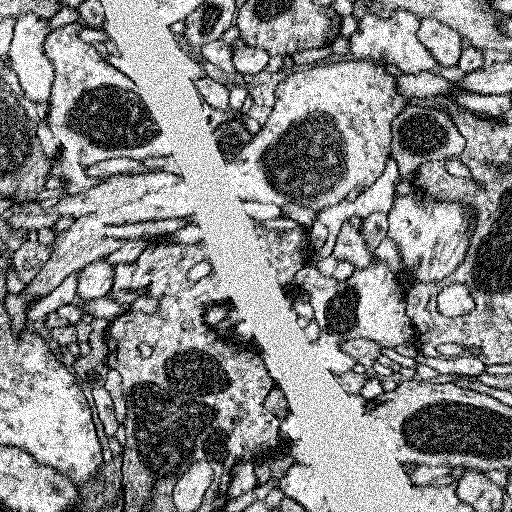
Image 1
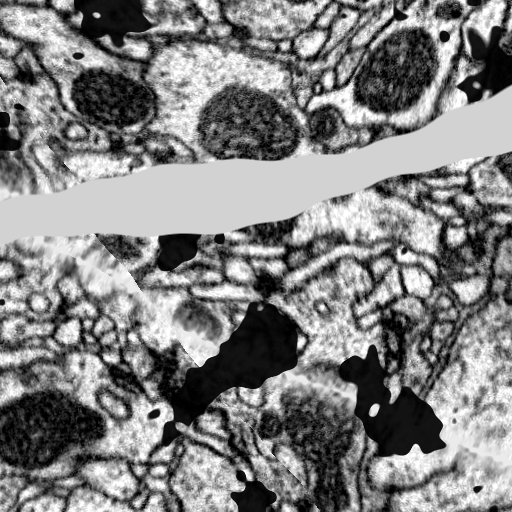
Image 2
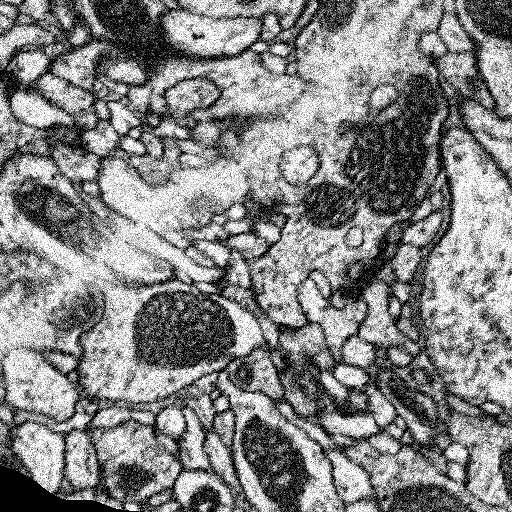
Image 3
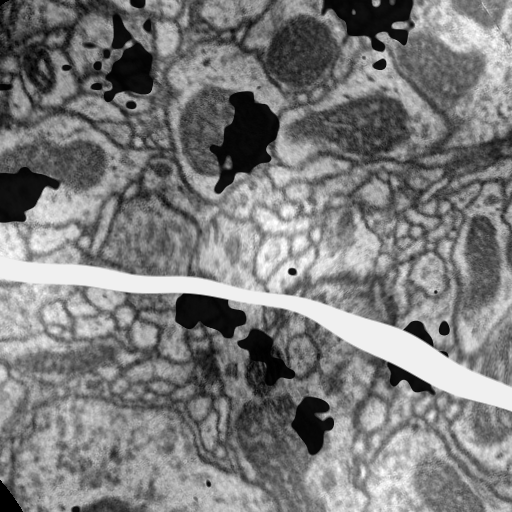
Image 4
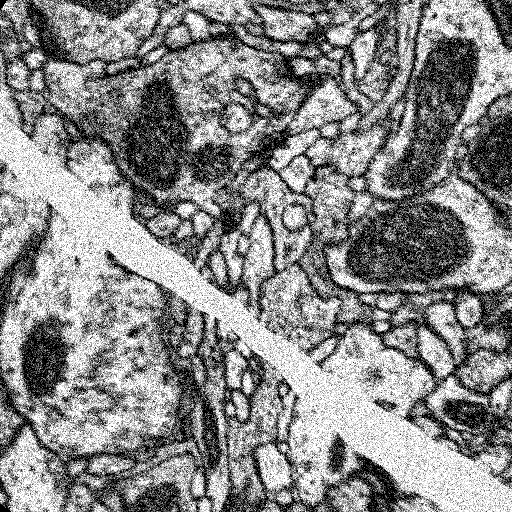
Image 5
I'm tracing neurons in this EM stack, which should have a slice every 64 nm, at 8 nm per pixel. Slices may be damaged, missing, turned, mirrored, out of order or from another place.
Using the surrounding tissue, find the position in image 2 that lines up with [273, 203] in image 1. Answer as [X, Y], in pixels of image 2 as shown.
[292, 240]

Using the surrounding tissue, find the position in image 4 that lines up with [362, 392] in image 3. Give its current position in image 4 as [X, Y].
[104, 320]

